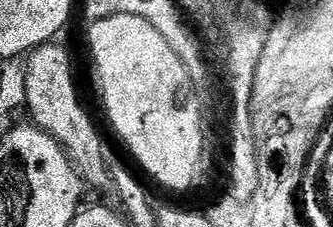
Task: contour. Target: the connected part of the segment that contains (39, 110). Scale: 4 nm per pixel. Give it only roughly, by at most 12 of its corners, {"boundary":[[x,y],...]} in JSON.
{"boundary":[[57,44],[27,55],[31,121],[85,187],[111,191],[104,142]]}

